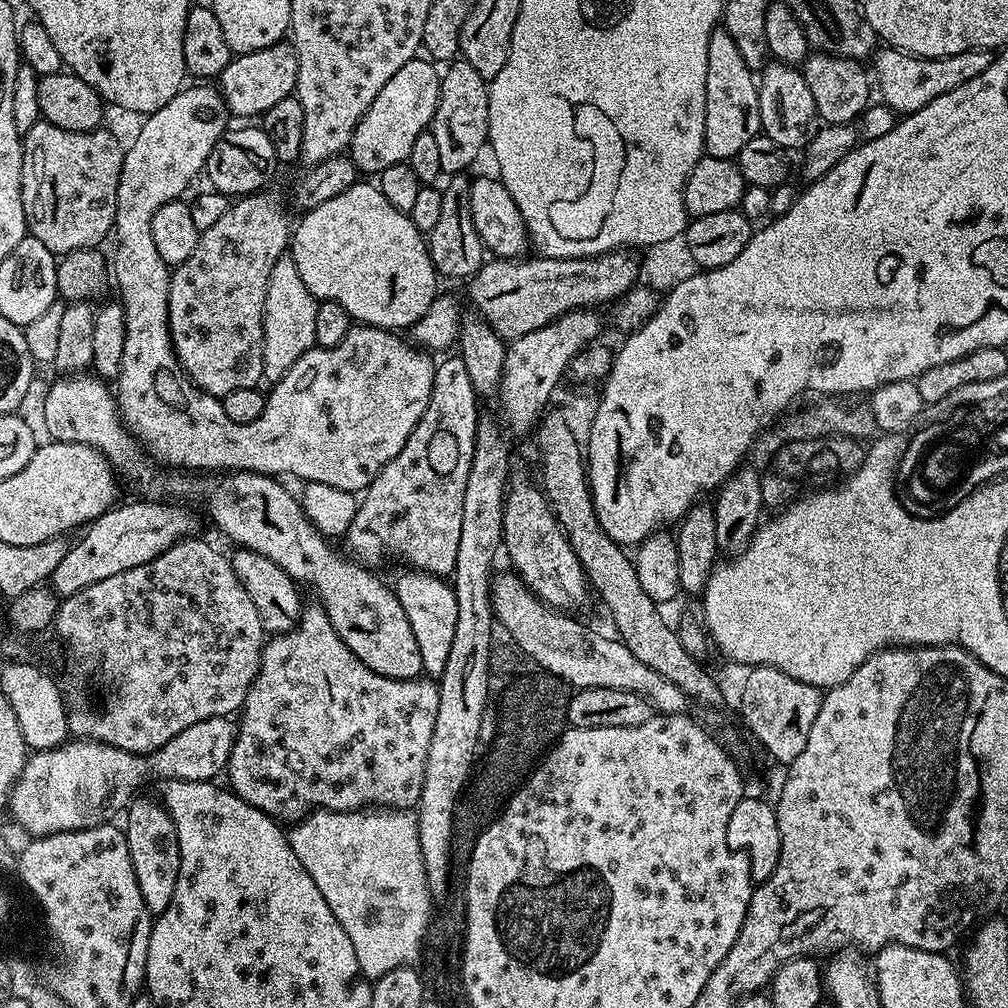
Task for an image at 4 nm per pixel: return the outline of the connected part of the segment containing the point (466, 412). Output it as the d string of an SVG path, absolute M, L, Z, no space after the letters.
M458 358L452 360L440 360L436 366L434 374L434 386L430 394L430 402L426 406L426 410L422 414L422 418L418 422L418 426L414 426L414 430L409 434L406 446L402 446L402 450L398 454L398 458L394 458L381 470L374 479L372 484L359 497L356 505L356 513L354 520L350 522L348 531L342 537L343 551L347 553L351 559L357 564L365 566L376 566L383 556L401 556L404 560L409 560L413 569L430 572L434 576L448 578L456 571L456 559L458 558L458 537L462 535L462 498L466 498L466 480L470 478L470 464L474 458L474 446L476 445L476 427L482 415L482 409L478 405L478 397L474 386L470 382L470 373L466 371L466 362L462 362Z

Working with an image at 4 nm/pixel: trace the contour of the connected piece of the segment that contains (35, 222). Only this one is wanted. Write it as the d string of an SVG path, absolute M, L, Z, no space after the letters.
M41 118L30 130L23 133L24 157L22 158L22 206L26 210L26 222L30 235L38 238L46 250L59 258L74 250L94 248L109 239L116 223L116 199L118 178L122 174L125 145L112 132L75 132L62 130Z

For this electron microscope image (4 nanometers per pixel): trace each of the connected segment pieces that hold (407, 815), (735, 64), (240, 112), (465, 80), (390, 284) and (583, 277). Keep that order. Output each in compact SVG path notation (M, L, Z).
M313 810L287 829L288 841L298 854L298 862L314 878L314 886L322 890L326 906L334 910L334 918L350 934L354 954L358 957L361 973L374 982L382 974L395 968L415 965L421 959L430 923L428 911L434 897L428 890L422 846L418 842L415 815L408 810L357 810L355 812L329 812Z
M723 30L713 32L710 50L706 53L706 126L704 150L714 158L730 160L739 157L742 146L750 138L761 135L757 77L754 69L742 58L734 38Z
M281 42L266 50L258 50L237 55L222 70L218 78L218 87L228 104L229 113L236 116L263 117L282 98L293 95L298 82L298 58L291 43Z
M457 58L447 65L448 69L443 69L441 78L440 78L440 97L438 98L438 106L436 107L436 113L432 119L430 125L430 130L434 134L434 143L438 145L438 159L441 160L442 166L440 167L441 173L444 174L460 174L468 168L476 159L480 156L480 151L485 151L486 145L488 144L488 86L489 81L486 81L482 78L482 74L478 74L478 70L474 70L474 66L470 66L470 62L466 62L463 58Z
M358 182L350 186L350 190L338 194L338 198L330 198L330 202L322 202L322 206L309 208L301 216L304 217L300 225L295 225L290 237L290 255L294 266L298 266L302 282L306 282L306 290L310 290L317 301L338 302L353 321L389 330L411 329L422 314L430 310L438 295L438 273L432 265L425 233L416 229L407 212L399 212L390 206L386 194L382 194L375 183Z
M617 250L601 256L574 258L573 256L540 256L536 260L529 258L492 258L471 277L468 296L477 308L479 315L493 328L500 339L511 342L522 338L522 334L530 334L530 330L538 330L552 320L564 316L567 312L575 312L577 308L595 309L596 304L611 305L633 287L640 278L641 257L632 250Z

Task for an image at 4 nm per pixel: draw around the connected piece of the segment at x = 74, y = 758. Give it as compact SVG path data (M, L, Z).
M215 716L194 726L186 726L182 734L174 734L166 746L148 753L147 756L135 756L133 752L118 750L109 744L99 744L97 740L72 738L58 748L47 748L44 752L33 751L24 763L22 774L17 778L10 797L10 812L29 833L29 837L53 836L59 832L77 832L83 828L93 828L109 823L115 812L123 813L130 801L137 795L140 786L153 780L210 780L223 773L228 767L230 750L236 741L237 725L229 717Z

